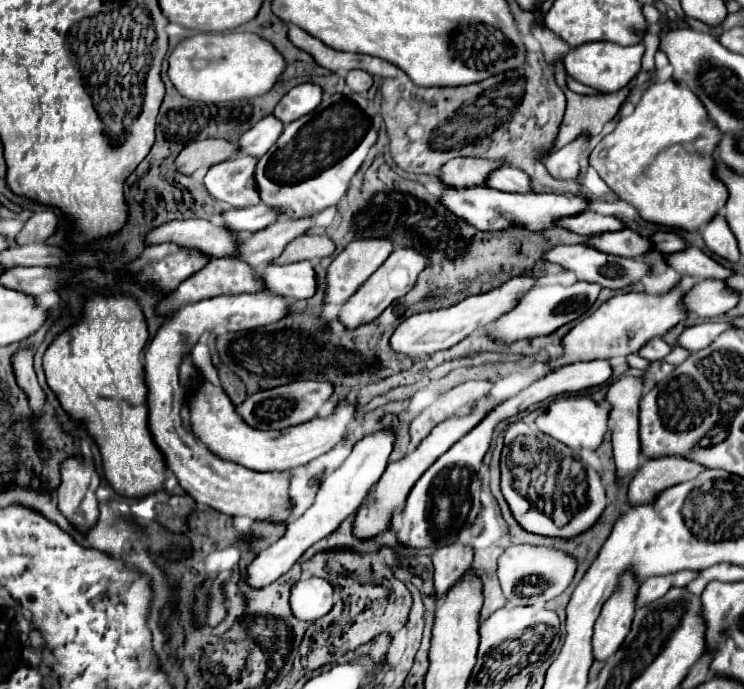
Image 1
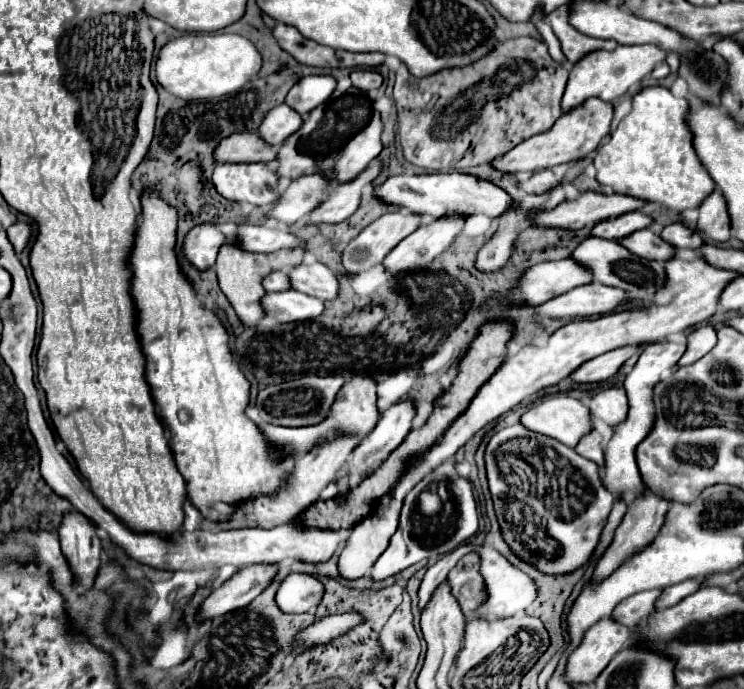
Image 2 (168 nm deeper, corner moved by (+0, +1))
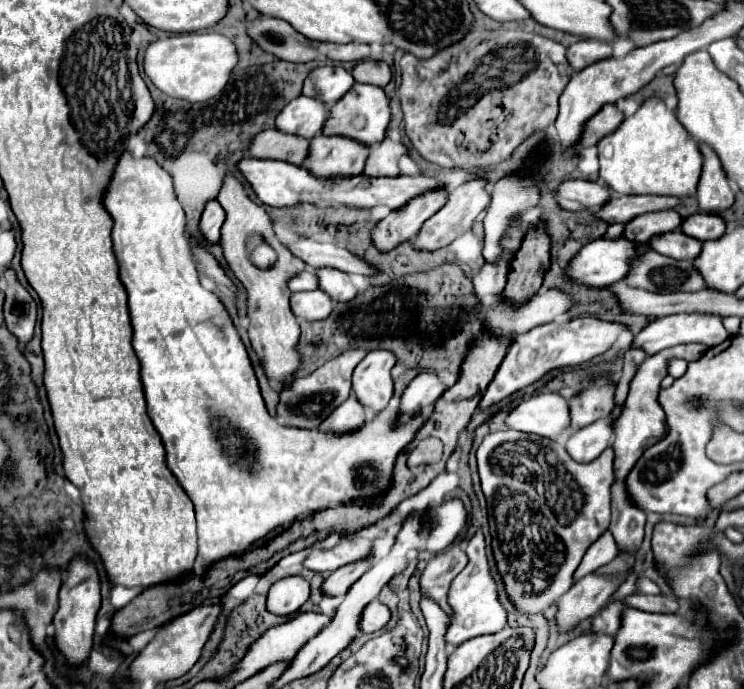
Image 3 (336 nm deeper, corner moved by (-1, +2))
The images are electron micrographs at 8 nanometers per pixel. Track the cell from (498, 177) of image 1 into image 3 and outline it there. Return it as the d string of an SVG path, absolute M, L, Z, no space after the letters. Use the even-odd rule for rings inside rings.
M565 179L553 193L559 207L567 211L597 211L609 199L607 187L585 179Z

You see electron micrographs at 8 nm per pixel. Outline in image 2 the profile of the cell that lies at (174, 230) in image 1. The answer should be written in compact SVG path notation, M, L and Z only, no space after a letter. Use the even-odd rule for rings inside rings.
M238 226L236 228L238 244L252 252L274 252L274 250L292 250L304 248L306 242L298 236L282 230L268 230L264 226Z

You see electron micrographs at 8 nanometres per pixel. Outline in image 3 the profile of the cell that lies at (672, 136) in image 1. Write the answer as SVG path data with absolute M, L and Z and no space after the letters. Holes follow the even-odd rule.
M649 97L641 103L635 115L625 117L623 123L599 143L599 177L617 193L623 195L639 195L639 193L653 193L653 195L673 195L679 199L691 197L699 185L699 173L703 169L703 153L699 145L691 139L685 127L679 123L675 111L671 111L663 99Z

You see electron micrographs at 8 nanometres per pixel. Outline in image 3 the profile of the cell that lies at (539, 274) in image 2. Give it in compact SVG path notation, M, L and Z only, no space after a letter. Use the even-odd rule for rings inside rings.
M623 237L615 239L615 241L607 241L607 239L595 239L591 243L587 243L585 247L581 247L579 253L575 253L575 257L569 259L567 267L563 269L563 275L577 283L577 285L587 285L587 287L607 287L615 281L621 281L627 271L629 271L629 261L631 257L635 257L639 253L639 249L647 249L647 243L631 243Z

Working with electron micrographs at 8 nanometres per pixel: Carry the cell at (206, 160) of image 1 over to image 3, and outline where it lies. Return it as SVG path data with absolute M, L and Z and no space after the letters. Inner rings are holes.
M267 129L255 135L255 139L251 139L249 153L251 157L259 157L259 159L277 159L293 165L303 165L307 147L309 147L307 139L287 135L277 129ZM301 147L303 147L303 159L301 159Z

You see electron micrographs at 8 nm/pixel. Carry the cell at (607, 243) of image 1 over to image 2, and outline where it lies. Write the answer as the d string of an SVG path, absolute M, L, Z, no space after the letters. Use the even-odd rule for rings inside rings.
M652 228L646 230L638 230L632 236L628 236L626 240L618 240L622 244L626 244L630 248L630 252L634 252L636 256L642 256L646 260L670 260L674 258L676 248L672 244L668 244L666 240L660 238L660 234Z

